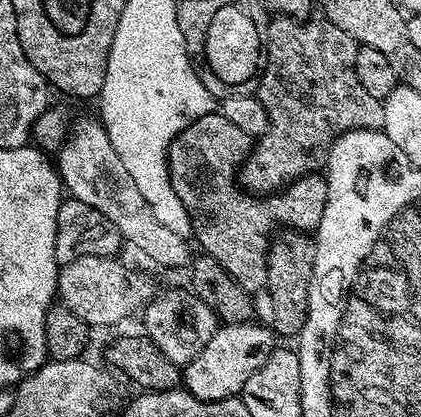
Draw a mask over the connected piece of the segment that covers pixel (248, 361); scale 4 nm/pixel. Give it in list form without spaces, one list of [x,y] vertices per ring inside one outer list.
[[[252,321],[230,325],[221,324],[216,334],[198,351],[198,355],[189,365],[183,366],[182,385],[189,393],[193,393],[203,401],[217,401],[227,397],[239,397],[246,387],[246,379],[270,359],[270,355],[278,347],[278,337],[267,324],[256,325]]]

